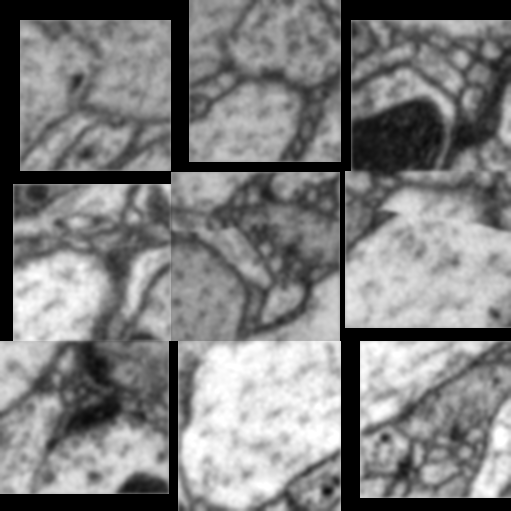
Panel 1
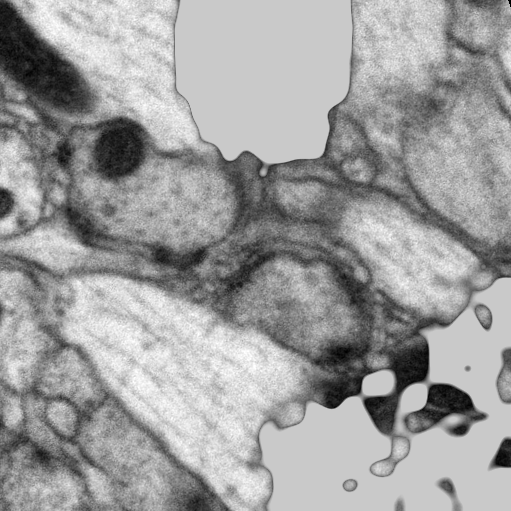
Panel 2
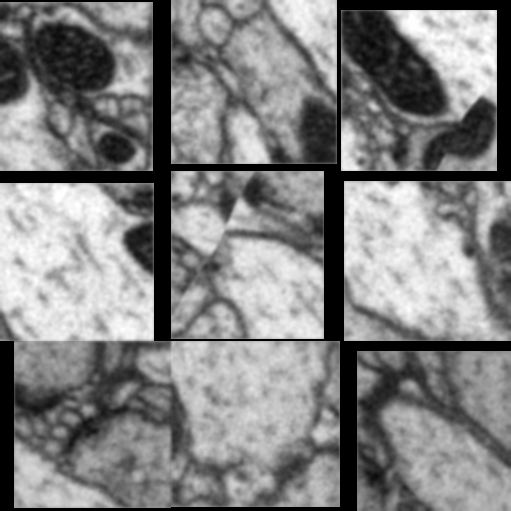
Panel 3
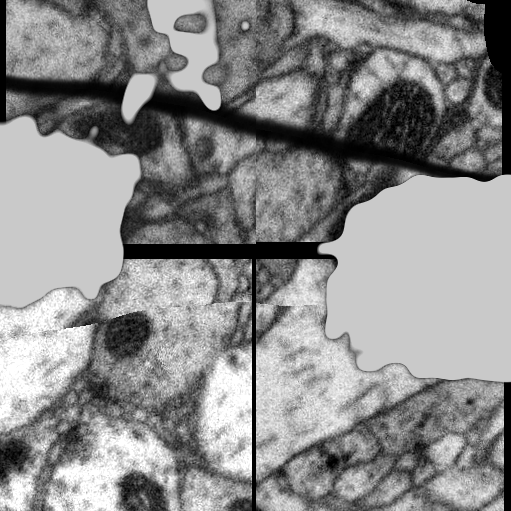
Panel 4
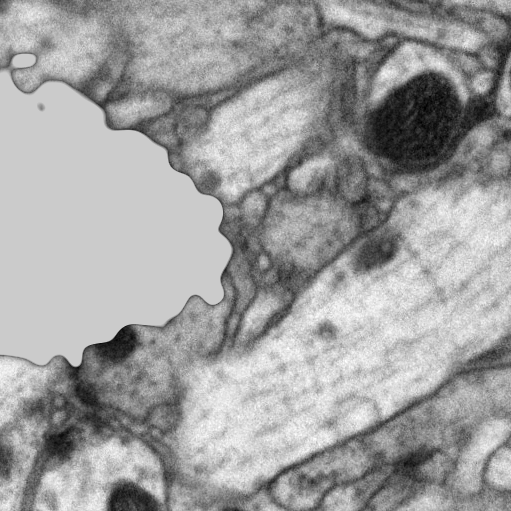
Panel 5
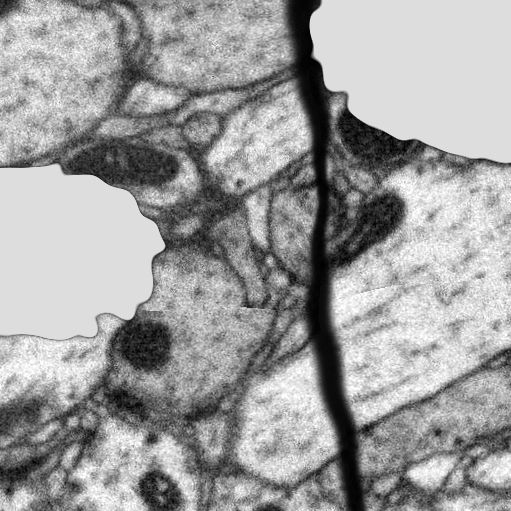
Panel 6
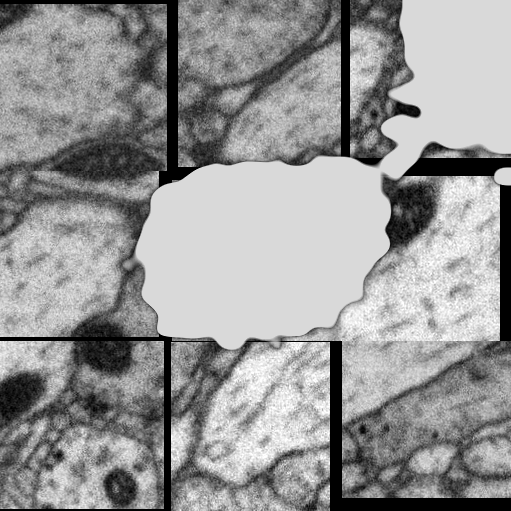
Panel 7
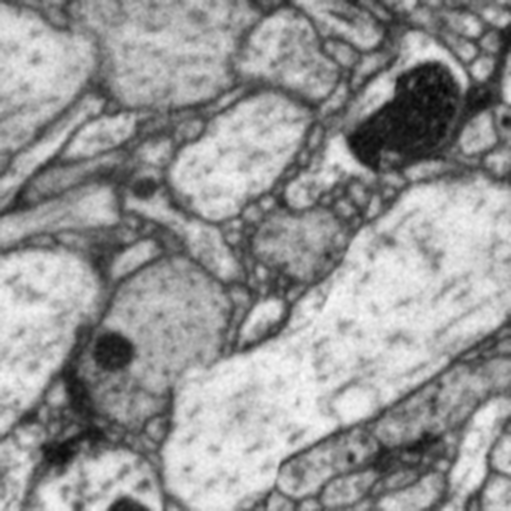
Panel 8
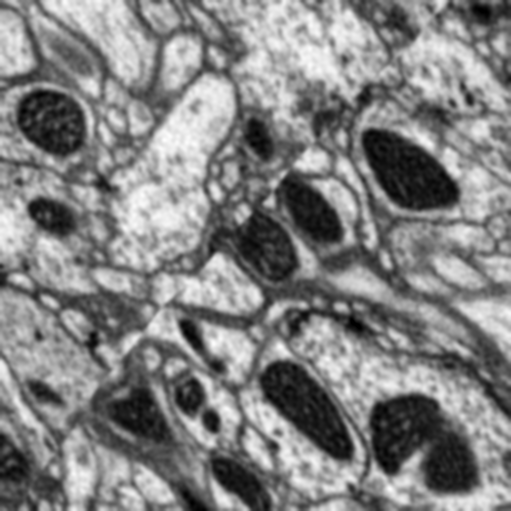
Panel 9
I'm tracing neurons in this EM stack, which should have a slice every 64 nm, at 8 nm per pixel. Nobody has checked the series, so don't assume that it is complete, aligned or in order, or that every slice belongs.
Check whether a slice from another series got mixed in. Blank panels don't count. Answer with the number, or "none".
9

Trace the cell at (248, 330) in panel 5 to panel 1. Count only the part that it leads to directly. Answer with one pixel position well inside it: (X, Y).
(287, 298)

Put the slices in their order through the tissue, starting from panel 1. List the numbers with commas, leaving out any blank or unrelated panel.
1, 8, 5, 4, 6, 7, 2, 3

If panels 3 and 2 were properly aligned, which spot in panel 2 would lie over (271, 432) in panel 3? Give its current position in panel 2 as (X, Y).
(409, 82)

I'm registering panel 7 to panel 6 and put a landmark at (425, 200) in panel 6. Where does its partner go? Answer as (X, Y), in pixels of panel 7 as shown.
(447, 204)

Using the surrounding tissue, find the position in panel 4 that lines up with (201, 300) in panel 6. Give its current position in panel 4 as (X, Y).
(177, 291)

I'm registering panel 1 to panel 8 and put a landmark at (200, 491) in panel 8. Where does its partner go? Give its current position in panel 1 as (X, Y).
(224, 478)

